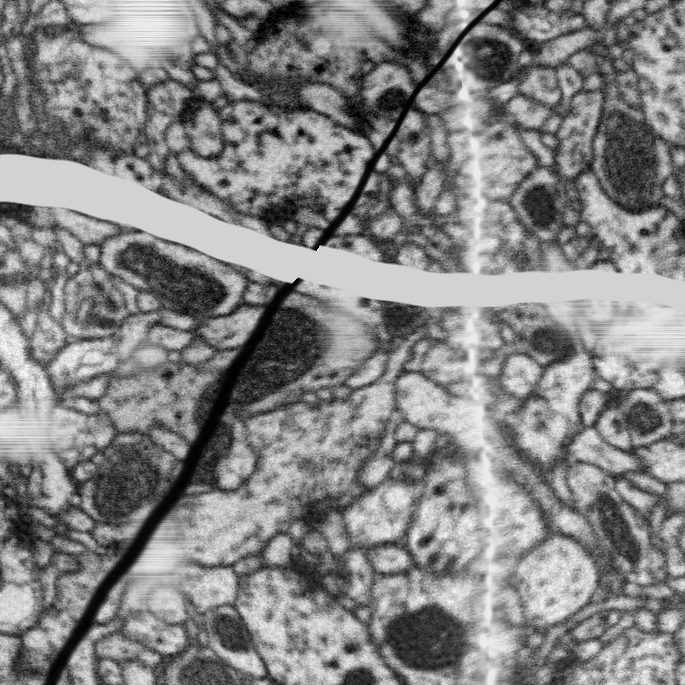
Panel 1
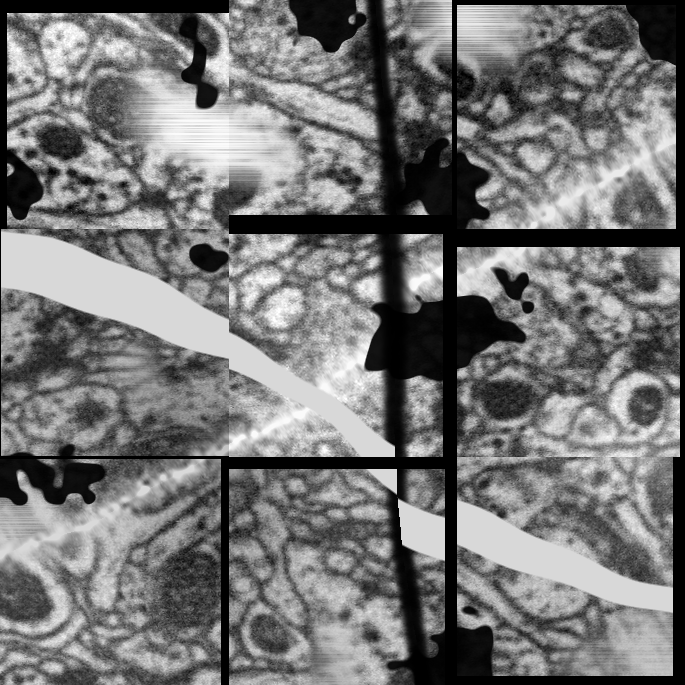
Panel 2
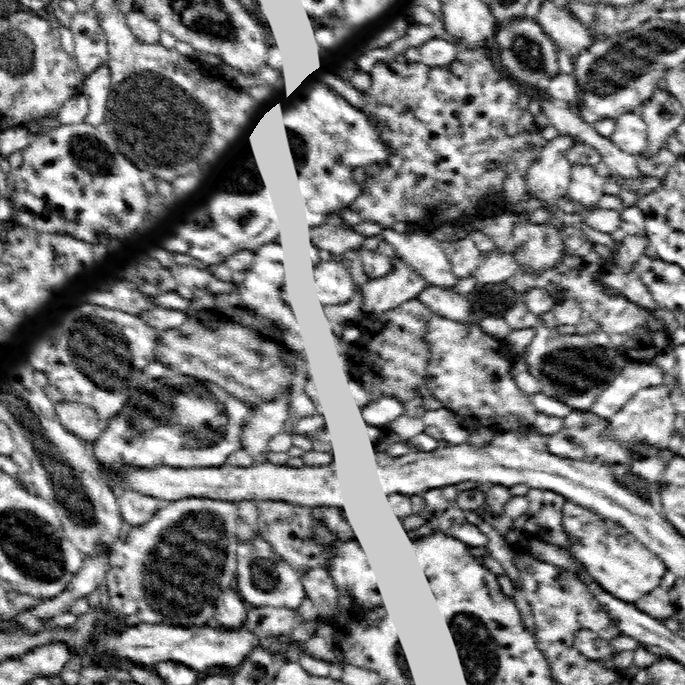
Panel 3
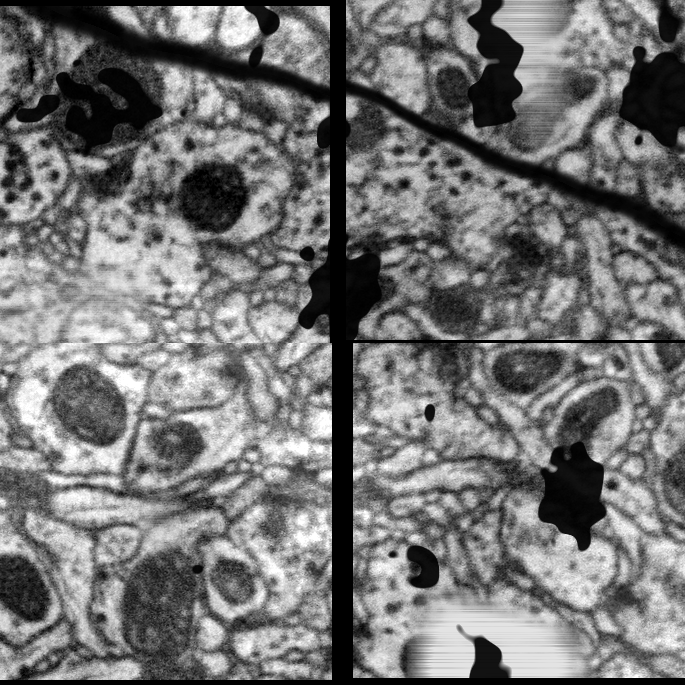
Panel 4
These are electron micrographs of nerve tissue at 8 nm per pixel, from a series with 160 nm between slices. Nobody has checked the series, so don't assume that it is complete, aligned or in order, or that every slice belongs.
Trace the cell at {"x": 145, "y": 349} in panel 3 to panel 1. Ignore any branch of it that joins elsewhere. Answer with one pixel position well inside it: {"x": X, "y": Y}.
{"x": 0, "y": 392}

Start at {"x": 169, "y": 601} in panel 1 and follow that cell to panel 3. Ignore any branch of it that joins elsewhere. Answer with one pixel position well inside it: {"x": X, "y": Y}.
{"x": 231, "y": 610}

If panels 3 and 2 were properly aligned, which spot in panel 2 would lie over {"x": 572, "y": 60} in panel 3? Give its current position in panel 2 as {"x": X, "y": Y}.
{"x": 488, "y": 74}

